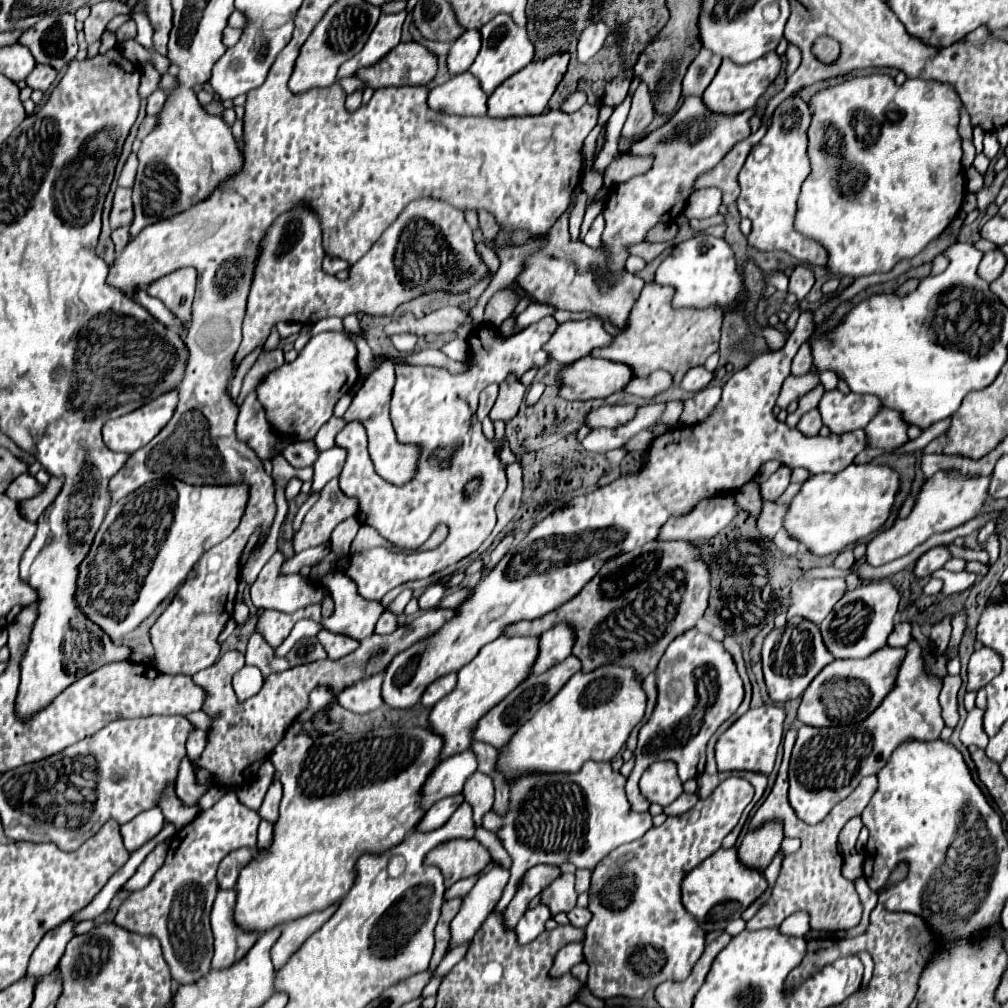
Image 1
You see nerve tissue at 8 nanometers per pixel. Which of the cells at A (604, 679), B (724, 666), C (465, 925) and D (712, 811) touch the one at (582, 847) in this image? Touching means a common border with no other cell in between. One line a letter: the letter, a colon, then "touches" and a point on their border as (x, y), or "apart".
A: touches (559, 771)
B: touches (628, 800)
C: touches (503, 891)
D: touches (620, 845)

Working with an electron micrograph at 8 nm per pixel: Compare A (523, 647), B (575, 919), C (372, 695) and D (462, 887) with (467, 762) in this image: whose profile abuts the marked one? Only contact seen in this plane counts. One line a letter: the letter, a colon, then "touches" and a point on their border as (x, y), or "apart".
A: touches (454, 753)
B: apart
C: apart
D: apart

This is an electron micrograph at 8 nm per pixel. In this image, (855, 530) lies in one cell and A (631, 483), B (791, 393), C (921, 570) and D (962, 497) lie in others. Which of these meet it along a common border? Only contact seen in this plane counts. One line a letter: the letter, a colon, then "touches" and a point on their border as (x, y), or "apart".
A: touches (830, 472)
B: apart
C: apart
D: touches (872, 535)

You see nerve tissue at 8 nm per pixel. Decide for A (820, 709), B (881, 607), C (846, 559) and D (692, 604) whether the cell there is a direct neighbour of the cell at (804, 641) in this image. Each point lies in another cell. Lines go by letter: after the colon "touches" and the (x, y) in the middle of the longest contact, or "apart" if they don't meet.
A: touches (815, 677)
B: touches (824, 644)
C: apart
D: apart

